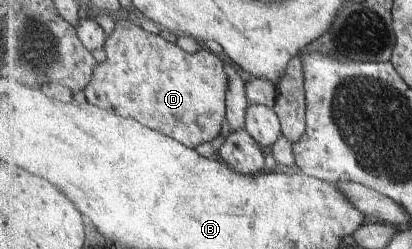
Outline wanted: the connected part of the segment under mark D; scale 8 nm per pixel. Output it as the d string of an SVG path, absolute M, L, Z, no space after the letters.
M126 19L115 22L112 33L107 36L104 49L106 59L98 64L93 78L83 91L86 101L119 116L134 118L146 127L173 137L191 148L214 141L220 135L222 123L227 119L229 91L229 75L223 55L214 55L203 46L197 52L188 53L178 43L166 41L158 33L148 33L140 25Z

